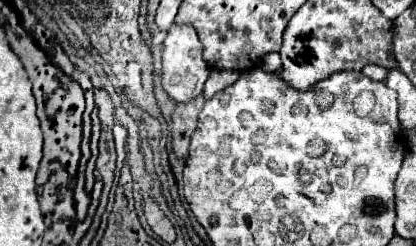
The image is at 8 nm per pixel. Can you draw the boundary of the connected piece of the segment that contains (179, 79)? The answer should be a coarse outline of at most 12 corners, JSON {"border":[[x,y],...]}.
{"border":[[193,26],[163,42],[161,86],[175,102],[197,98],[209,76]]}

